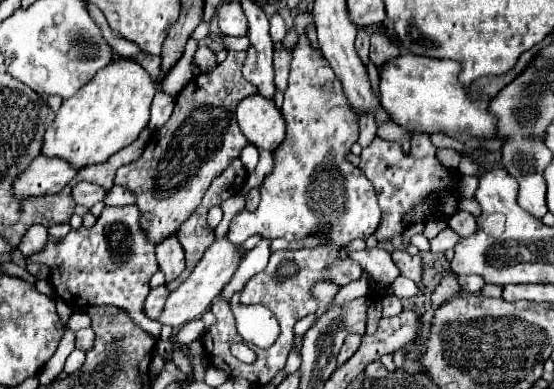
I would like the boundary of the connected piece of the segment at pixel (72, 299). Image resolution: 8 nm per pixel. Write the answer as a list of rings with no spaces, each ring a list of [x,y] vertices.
[[[104,207],[94,227],[72,229],[66,237],[48,237],[42,251],[26,257],[28,263],[40,263],[50,269],[48,281],[56,295],[72,309],[92,305],[116,305],[130,313],[134,323],[158,337],[160,323],[142,311],[142,303],[150,293],[150,277],[158,271],[154,245],[146,239],[142,223],[138,223],[138,207]]]

